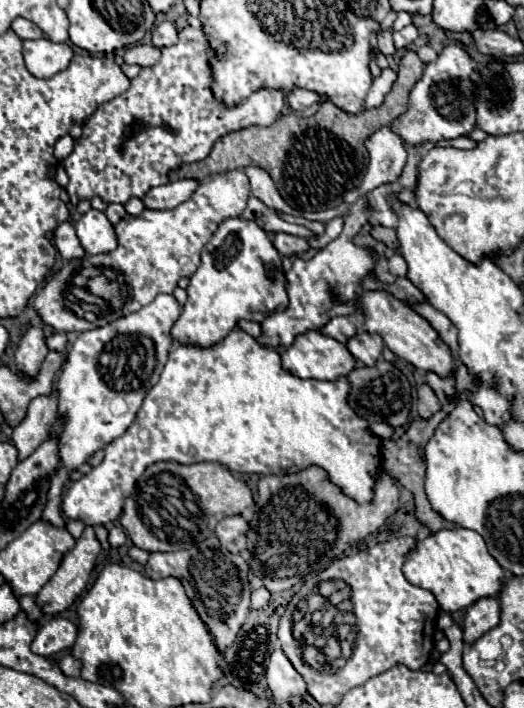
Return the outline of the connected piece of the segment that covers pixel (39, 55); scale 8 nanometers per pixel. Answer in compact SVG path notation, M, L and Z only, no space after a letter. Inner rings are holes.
M47 38L39 40L23 40L23 56L27 70L35 78L51 78L73 58L73 50L67 44L55 44Z

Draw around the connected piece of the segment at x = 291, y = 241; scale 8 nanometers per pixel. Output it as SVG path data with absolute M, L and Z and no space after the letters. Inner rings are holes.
M275 234L273 236L273 246L283 254L283 256L293 256L293 254L303 254L309 250L309 242L305 238L297 238L291 234Z

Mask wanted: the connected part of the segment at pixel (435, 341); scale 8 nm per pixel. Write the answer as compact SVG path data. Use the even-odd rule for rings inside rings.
M365 292L363 314L365 314L365 326L363 328L367 332L379 334L385 340L387 348L395 356L407 360L409 364L413 364L419 370L435 372L441 378L447 378L455 372L457 366L455 366L455 360L451 356L449 346L439 338L435 328L423 316L419 316L407 302L401 302L387 292Z

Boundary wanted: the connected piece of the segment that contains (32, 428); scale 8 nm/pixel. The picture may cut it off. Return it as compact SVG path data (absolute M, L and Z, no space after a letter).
M55 392L51 396L37 396L27 410L25 420L13 428L13 444L19 450L19 462L31 456L51 436L55 424Z

